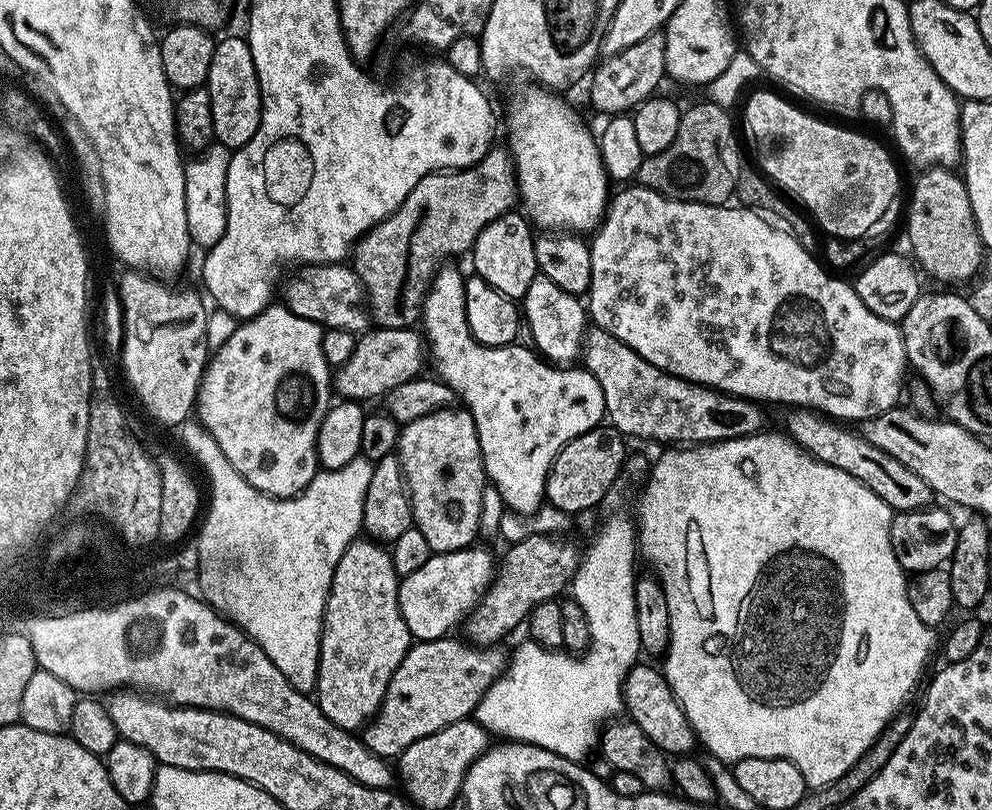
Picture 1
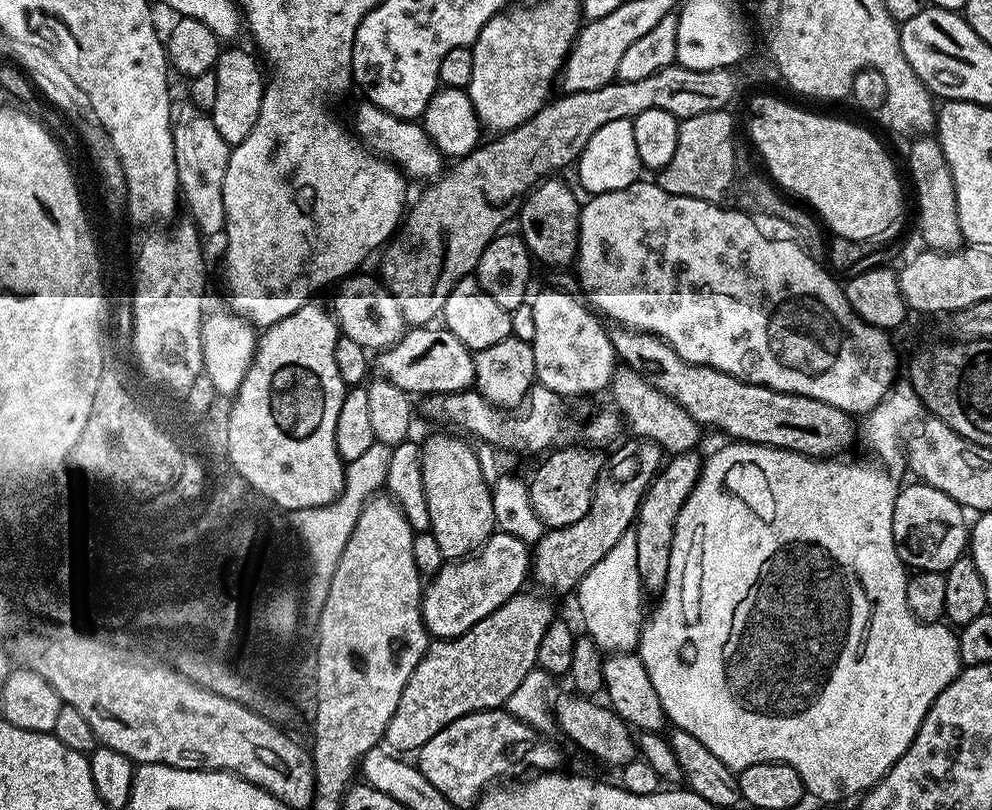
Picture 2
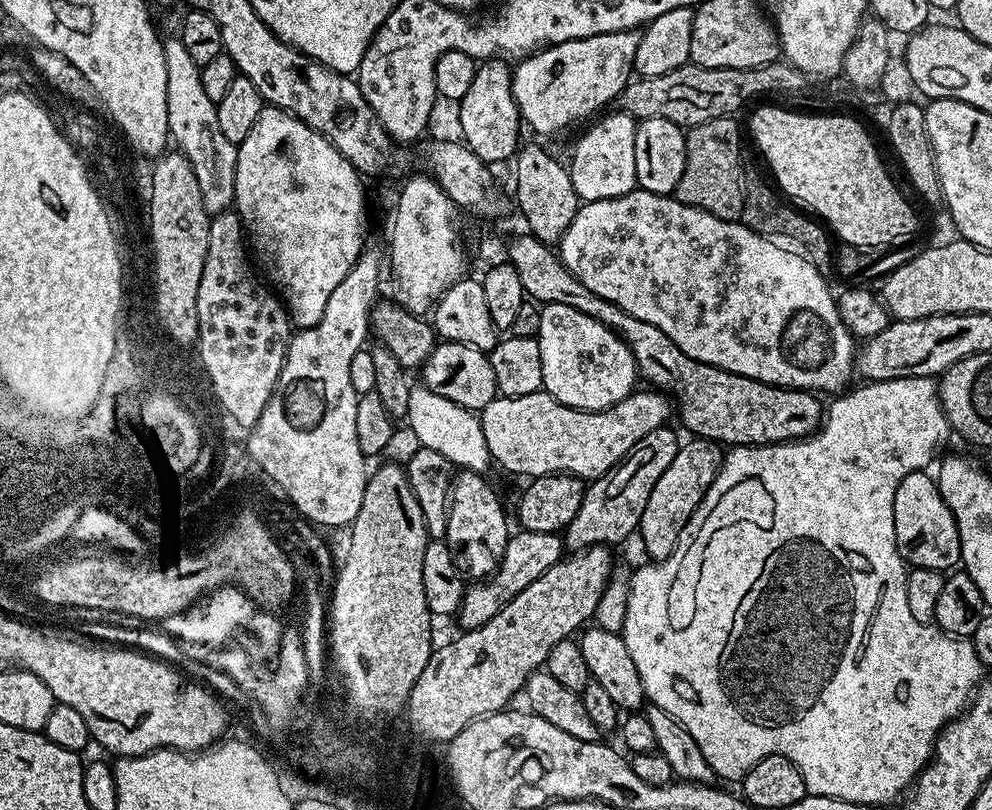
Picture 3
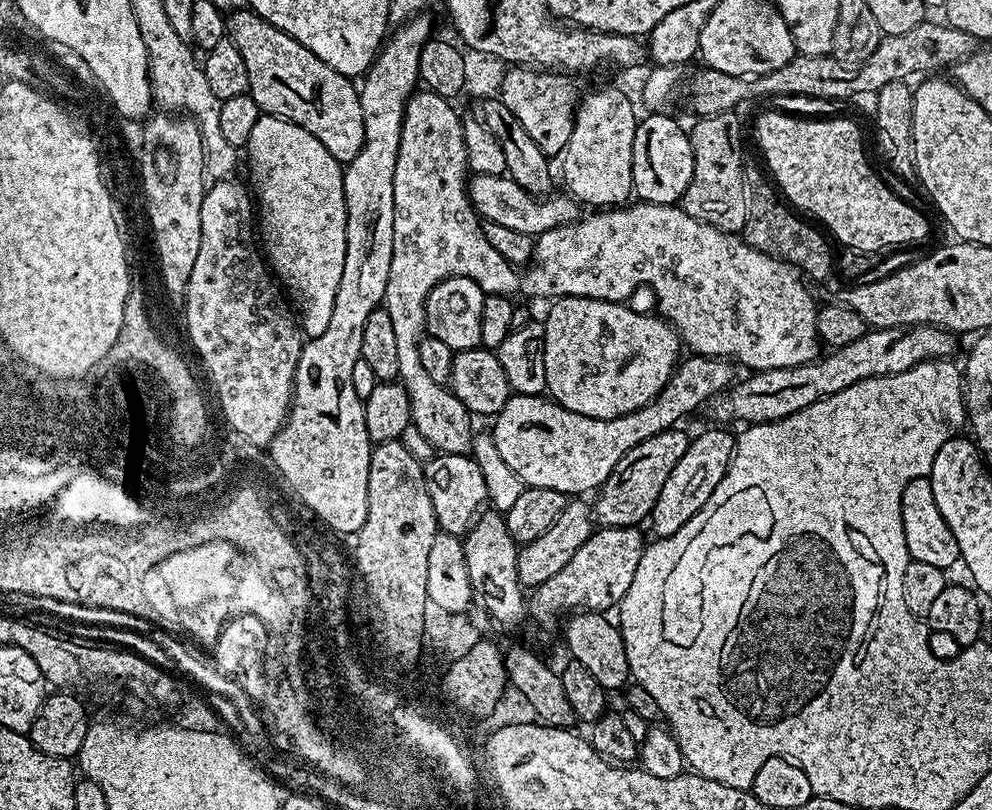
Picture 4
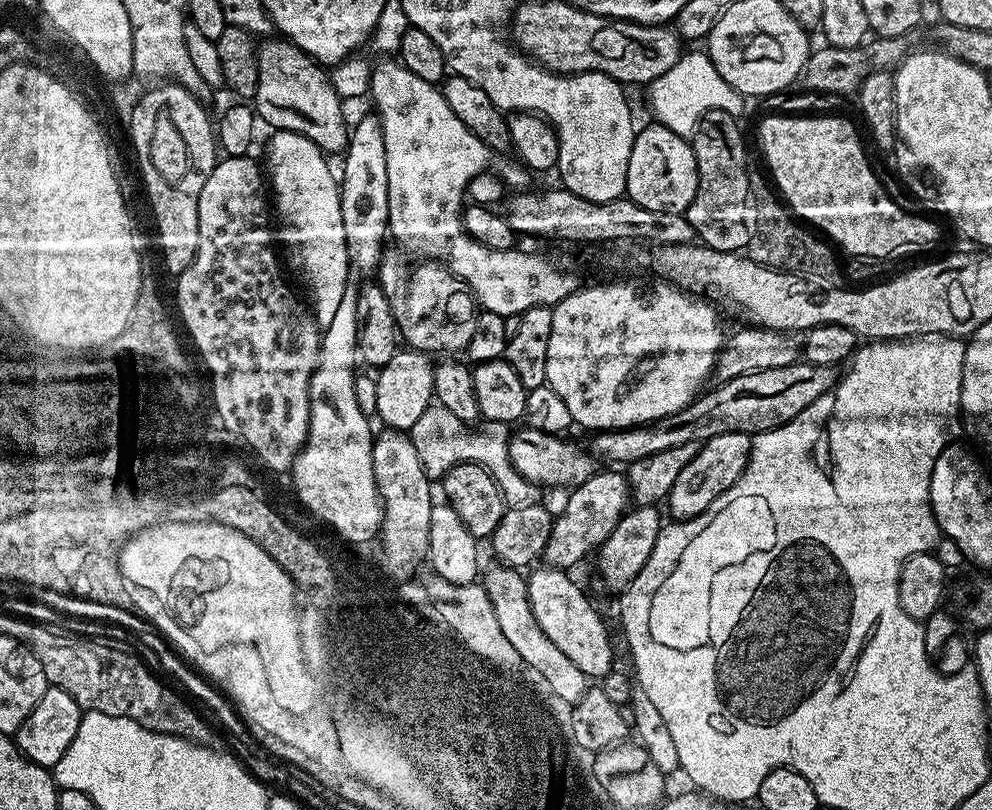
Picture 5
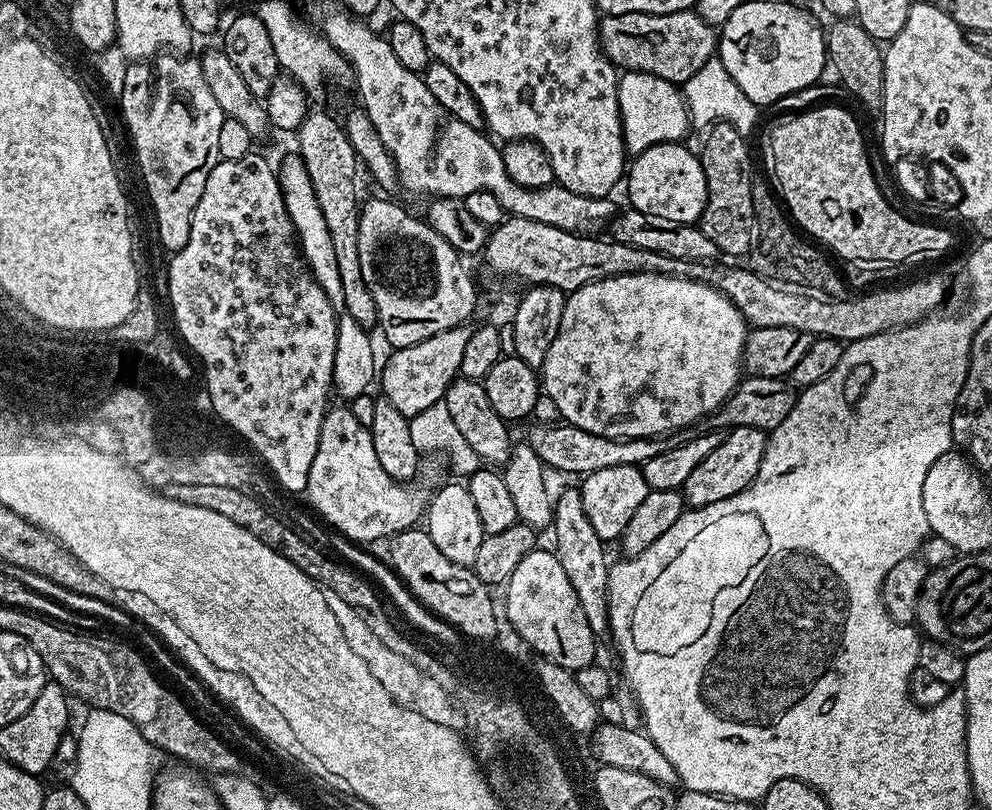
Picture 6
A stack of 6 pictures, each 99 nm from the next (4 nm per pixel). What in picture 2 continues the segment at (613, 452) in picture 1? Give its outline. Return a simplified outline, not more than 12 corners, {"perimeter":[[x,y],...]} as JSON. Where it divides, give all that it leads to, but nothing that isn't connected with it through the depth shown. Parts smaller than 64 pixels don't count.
{"perimeter":[[562,446],[529,479],[529,500],[547,529],[590,508],[606,458]]}

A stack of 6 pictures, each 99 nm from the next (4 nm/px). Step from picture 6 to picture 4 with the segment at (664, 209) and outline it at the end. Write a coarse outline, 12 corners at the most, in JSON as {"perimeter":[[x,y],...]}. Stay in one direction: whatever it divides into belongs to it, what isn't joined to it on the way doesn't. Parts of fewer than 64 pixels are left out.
{"perimeter":[[653,111],[636,125],[632,191],[683,201],[692,137]]}

